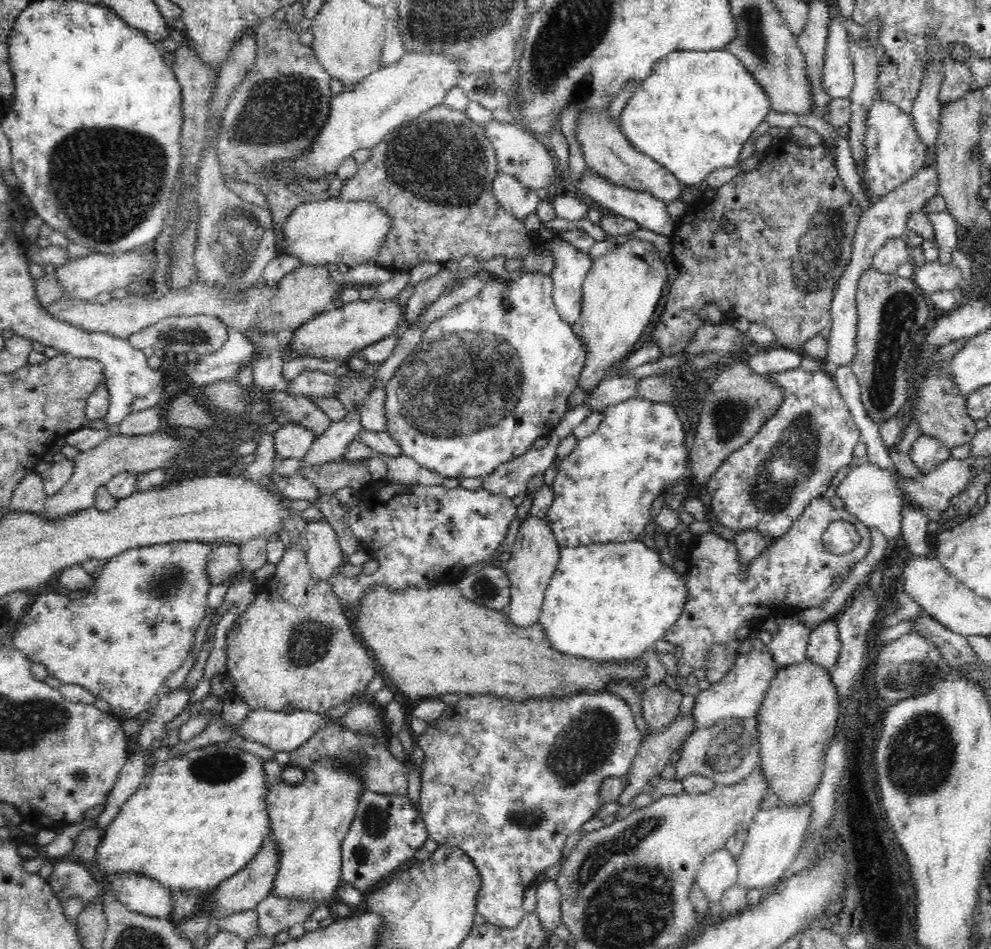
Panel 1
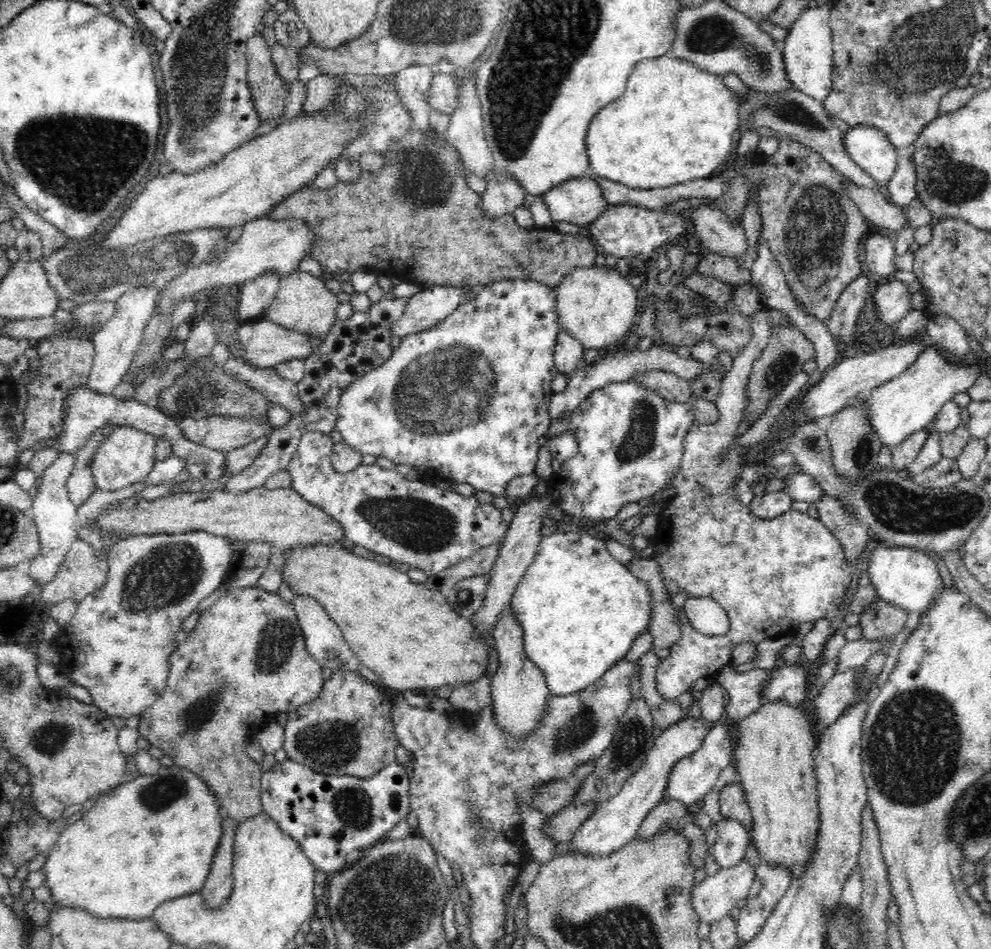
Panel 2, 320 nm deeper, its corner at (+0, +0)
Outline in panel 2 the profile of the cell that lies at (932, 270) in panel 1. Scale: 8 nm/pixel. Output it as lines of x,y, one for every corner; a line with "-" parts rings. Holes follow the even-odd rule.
889,278
875,286
872,300
880,325
898,325
912,310
907,282

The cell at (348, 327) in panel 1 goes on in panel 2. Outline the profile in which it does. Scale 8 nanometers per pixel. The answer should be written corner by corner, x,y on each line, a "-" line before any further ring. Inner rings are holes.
267,318
243,322
238,328
237,338
239,338
237,342
241,344
239,356
253,367
273,367
293,358
305,359
321,345
322,340
322,338
311,338
298,331
287,330

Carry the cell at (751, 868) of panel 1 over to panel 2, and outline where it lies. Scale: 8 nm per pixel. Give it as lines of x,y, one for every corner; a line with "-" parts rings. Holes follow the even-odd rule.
742,860
727,869
718,869
713,875
695,884
691,905
700,922
712,925
729,915
735,904
743,903
755,877
753,864

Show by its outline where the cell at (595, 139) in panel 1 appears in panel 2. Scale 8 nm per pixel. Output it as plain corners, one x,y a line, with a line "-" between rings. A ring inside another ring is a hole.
703,204
690,210
695,235
699,238
703,250
734,259
748,251
749,241
744,228
715,204

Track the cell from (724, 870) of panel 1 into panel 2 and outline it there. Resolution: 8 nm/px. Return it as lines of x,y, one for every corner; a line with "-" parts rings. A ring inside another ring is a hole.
724,819
717,826
717,839
711,854
720,869
727,869
744,860
750,846
750,833
736,820

